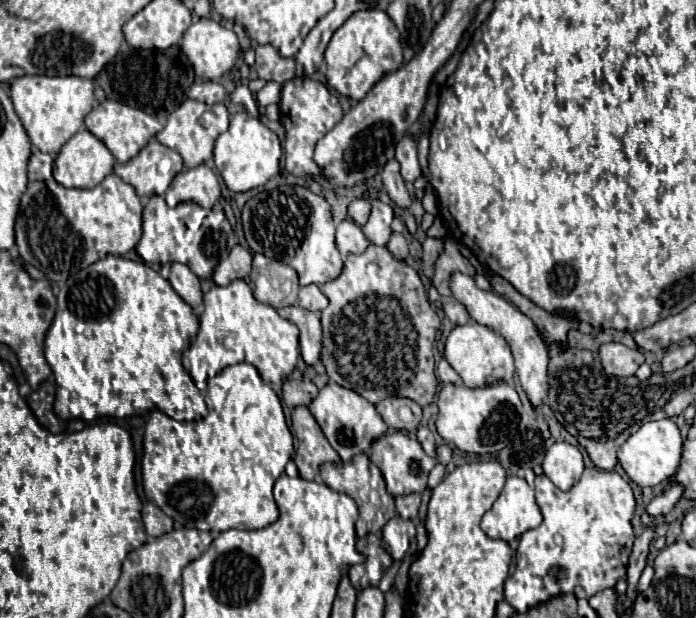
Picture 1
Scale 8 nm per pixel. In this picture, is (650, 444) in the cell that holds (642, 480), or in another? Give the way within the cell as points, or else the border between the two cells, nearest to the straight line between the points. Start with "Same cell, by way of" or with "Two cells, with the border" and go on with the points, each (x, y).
Same cell, by way of (648, 464)

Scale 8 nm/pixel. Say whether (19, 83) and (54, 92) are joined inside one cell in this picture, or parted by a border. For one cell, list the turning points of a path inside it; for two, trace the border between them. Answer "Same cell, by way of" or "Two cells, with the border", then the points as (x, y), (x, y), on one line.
Same cell, by way of (35, 90)

